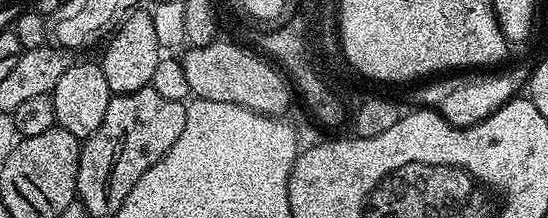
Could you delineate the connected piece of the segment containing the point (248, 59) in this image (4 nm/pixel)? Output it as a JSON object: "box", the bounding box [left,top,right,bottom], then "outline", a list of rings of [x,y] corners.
{"box":[181,40,291,115],"outline":[[[216,40],[207,46],[191,46],[188,54],[182,55],[181,61],[191,94],[195,98],[244,106],[255,114],[286,115],[287,105],[291,102],[291,94],[287,91],[288,79],[278,70],[279,75],[253,51],[235,42],[223,41]]]}

